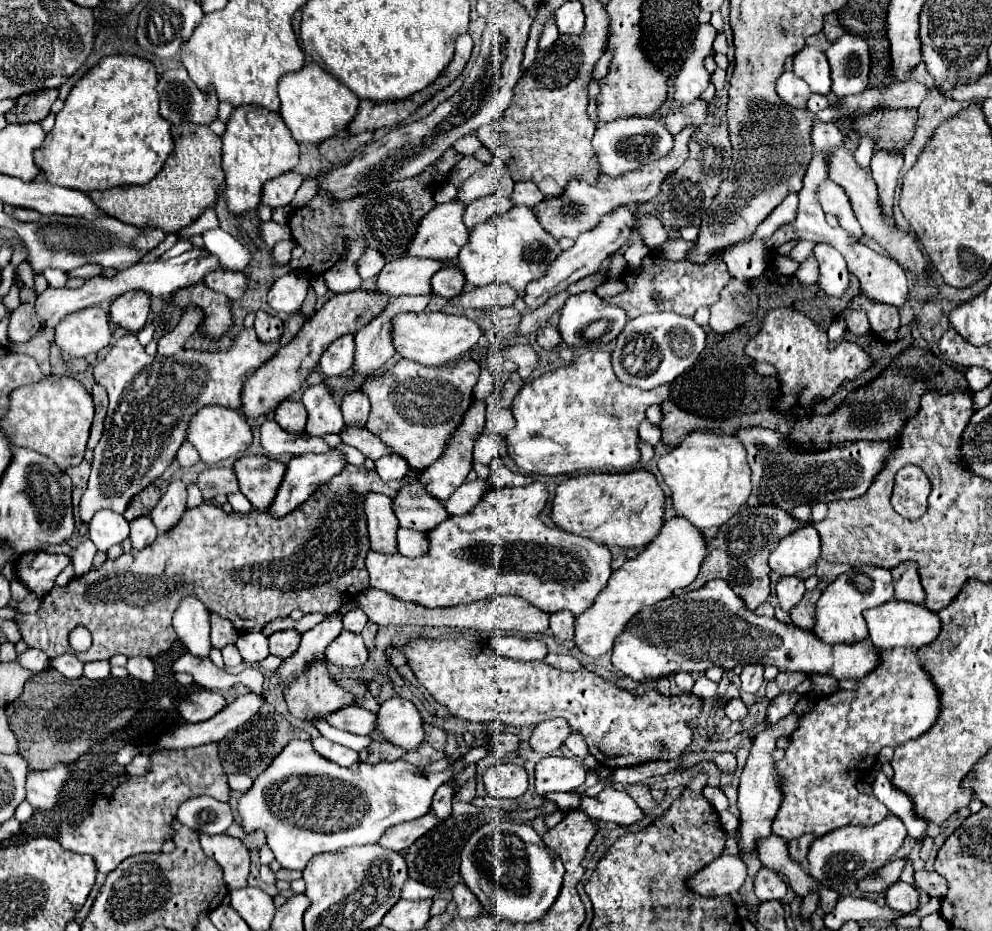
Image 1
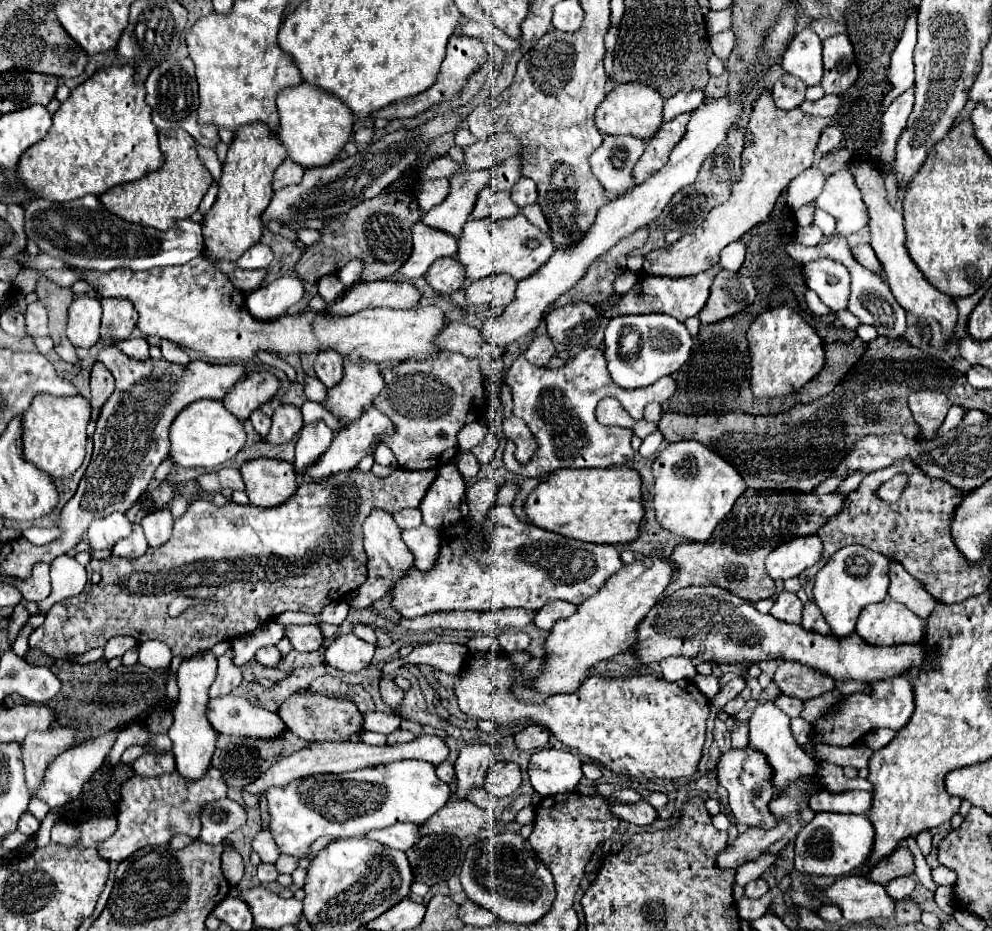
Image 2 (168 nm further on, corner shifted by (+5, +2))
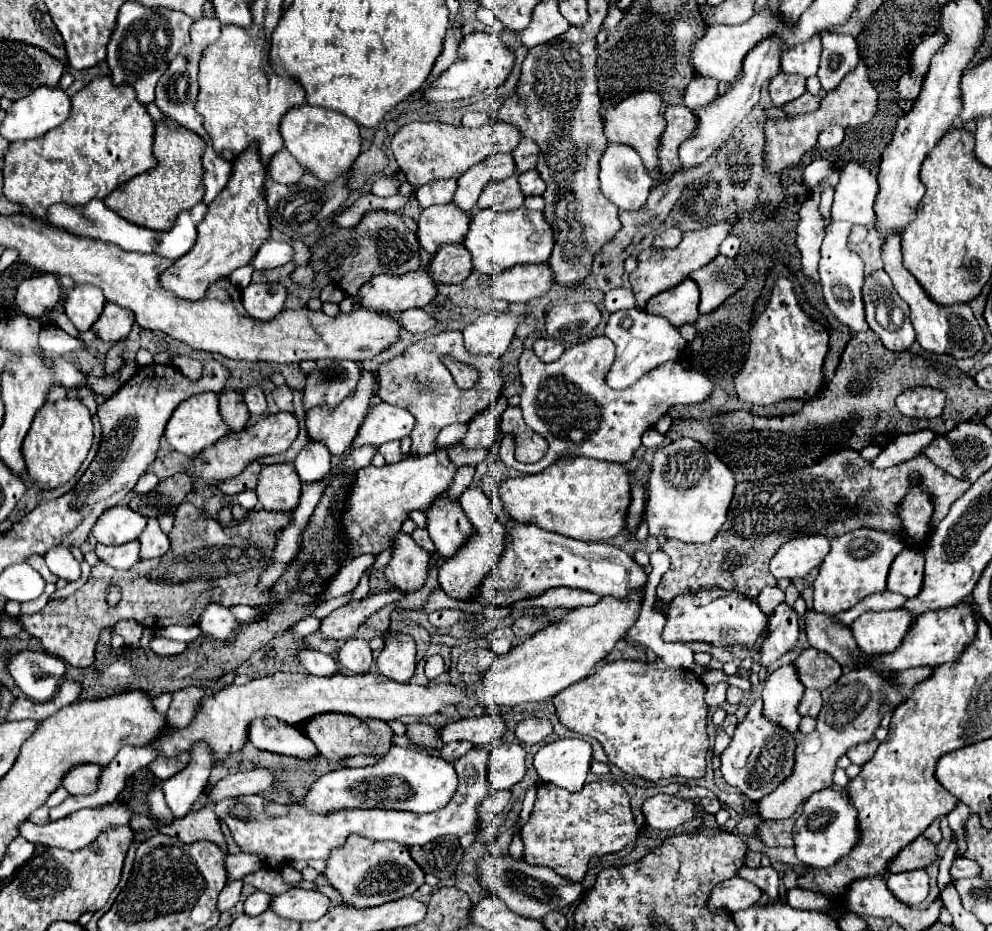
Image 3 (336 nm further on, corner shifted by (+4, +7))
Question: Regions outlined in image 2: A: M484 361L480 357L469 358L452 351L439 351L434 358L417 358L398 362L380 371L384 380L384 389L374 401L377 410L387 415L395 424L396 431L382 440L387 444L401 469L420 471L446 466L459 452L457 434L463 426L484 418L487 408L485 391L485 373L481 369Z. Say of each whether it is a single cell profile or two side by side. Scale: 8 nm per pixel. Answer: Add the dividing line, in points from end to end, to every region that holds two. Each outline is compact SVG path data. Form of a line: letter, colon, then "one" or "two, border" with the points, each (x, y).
A: one

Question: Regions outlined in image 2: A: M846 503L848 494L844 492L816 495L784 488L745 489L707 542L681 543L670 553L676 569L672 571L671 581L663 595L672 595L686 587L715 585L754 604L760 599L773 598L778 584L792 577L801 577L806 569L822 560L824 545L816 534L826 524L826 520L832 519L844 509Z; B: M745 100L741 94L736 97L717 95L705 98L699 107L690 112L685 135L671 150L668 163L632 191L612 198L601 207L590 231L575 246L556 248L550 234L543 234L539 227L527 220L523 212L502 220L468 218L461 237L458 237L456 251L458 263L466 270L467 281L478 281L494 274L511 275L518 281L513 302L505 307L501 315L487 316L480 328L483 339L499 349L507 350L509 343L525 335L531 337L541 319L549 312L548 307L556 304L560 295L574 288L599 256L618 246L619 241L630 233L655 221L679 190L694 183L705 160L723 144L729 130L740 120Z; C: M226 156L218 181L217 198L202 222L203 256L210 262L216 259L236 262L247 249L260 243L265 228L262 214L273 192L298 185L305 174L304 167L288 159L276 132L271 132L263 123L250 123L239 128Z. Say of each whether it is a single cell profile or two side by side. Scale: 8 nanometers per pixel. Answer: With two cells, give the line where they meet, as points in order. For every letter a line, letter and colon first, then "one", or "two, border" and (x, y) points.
A: two, border (815, 534), (790, 538), (780, 543), (766, 557), (764, 561), (766, 572), (778, 583)
B: two, border (555, 247), (545, 264), (542, 264), (532, 274), (518, 282)
C: two, border (287, 159), (285, 158), (274, 171), (271, 181), (271, 187), (274, 190)

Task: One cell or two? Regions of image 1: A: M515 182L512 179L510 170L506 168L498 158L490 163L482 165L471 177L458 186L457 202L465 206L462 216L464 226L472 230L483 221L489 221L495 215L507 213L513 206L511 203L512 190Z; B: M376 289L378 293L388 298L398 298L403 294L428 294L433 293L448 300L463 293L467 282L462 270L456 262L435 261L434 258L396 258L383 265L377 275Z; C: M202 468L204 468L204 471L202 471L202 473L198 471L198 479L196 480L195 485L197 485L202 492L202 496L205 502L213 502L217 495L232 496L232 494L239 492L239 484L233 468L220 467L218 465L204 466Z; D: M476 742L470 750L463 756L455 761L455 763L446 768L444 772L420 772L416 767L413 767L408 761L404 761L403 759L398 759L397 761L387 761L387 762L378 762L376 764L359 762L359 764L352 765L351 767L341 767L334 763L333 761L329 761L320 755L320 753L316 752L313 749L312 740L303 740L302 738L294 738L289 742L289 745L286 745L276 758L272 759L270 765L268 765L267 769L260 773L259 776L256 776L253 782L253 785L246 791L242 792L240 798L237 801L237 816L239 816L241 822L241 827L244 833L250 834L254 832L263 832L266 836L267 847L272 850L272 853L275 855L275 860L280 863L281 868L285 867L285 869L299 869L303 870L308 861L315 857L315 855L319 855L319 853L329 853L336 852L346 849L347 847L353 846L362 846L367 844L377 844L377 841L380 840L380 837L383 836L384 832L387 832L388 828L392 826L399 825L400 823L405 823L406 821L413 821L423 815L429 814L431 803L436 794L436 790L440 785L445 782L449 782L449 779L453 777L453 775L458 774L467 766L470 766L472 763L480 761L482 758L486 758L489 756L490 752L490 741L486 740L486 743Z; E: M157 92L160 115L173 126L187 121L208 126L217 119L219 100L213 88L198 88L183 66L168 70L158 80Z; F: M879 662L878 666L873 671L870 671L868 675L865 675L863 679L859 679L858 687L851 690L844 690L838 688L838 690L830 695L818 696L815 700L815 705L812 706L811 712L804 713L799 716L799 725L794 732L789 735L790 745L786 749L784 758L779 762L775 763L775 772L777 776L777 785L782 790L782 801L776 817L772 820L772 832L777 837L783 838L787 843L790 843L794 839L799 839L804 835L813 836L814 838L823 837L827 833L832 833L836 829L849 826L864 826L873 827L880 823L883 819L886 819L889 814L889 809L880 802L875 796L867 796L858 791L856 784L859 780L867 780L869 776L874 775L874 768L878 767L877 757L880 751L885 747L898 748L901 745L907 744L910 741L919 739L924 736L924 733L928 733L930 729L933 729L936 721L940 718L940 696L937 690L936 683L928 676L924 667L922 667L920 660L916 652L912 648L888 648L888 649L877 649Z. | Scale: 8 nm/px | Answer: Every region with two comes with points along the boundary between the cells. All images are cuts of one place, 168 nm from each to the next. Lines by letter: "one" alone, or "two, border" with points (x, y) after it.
A: two, border (508, 198), (497, 193), (491, 193), (476, 198), (465, 206)
B: two, border (448, 263), (430, 278), (431, 292)
C: one
D: one
E: one
F: one

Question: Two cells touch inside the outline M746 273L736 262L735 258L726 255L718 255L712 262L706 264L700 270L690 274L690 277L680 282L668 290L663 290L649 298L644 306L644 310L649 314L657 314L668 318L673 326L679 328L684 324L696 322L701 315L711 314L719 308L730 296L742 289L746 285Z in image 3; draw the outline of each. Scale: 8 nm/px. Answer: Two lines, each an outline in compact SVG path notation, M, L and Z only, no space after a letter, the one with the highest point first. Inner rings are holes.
M718 255L712 262L690 274L700 287L701 315L711 314L746 285L746 273L735 258Z
M688 277L680 284L649 298L644 310L649 314L668 318L673 326L679 328L684 324L694 325L696 319L701 316L699 304L700 287L695 280Z

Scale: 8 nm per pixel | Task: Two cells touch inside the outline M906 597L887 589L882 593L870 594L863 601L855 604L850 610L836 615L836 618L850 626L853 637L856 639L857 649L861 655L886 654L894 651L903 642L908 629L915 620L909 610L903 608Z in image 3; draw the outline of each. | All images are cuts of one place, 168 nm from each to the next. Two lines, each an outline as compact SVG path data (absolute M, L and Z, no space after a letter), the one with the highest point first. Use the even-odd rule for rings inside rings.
M887 589L882 593L870 594L863 601L855 604L850 610L836 615L836 618L846 624L846 626L852 625L852 621L858 616L867 612L867 610L873 611L886 611L890 609L902 608L906 603L906 597L895 592L889 592Z
M906 608L886 611L867 610L850 625L857 649L861 655L886 654L903 642L908 629L915 620Z

